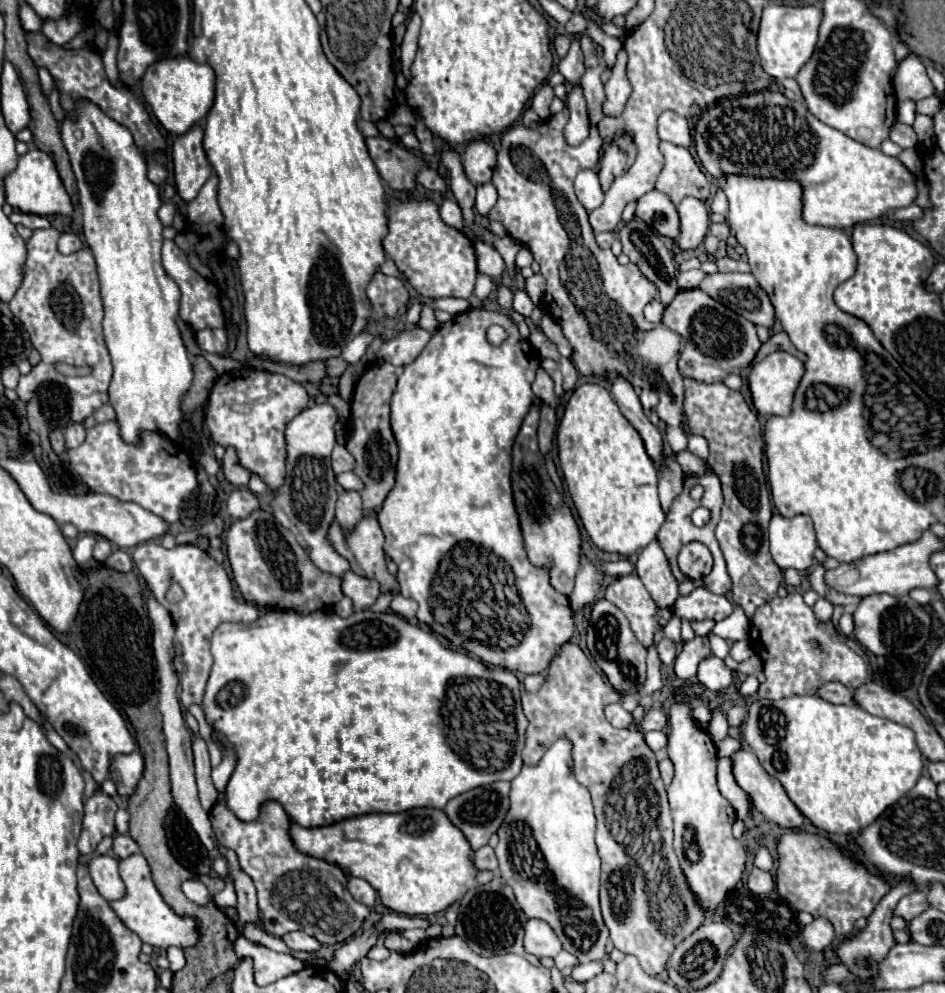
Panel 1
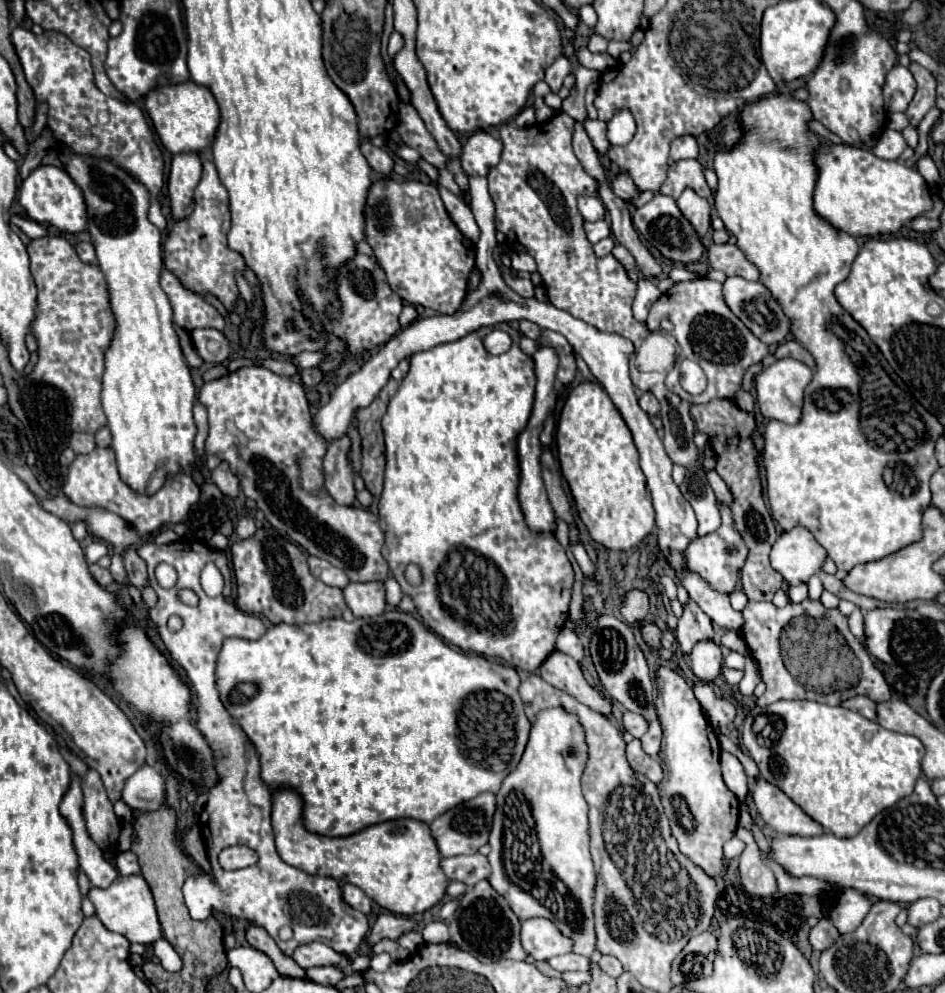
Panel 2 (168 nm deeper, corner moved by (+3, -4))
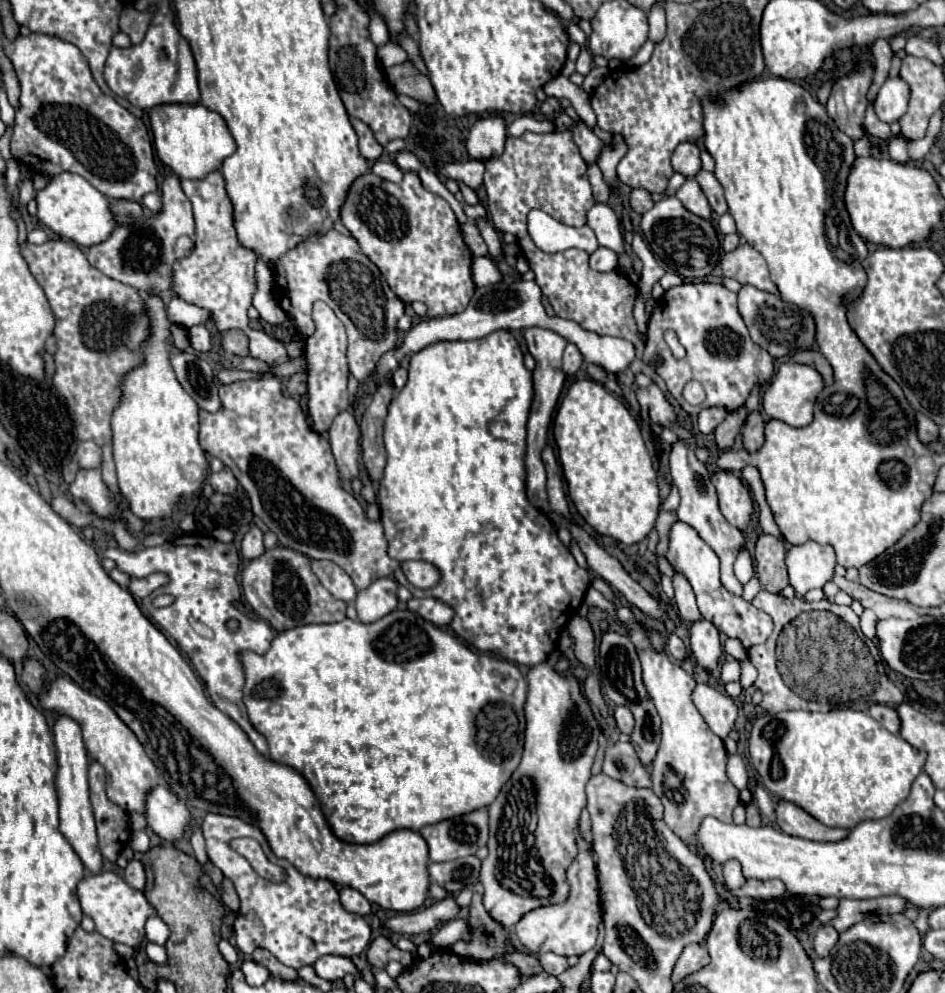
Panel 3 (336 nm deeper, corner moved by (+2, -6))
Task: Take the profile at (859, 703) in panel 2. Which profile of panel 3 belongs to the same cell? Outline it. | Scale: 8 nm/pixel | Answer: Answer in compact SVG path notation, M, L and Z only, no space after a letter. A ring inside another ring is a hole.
M870 704L868 714L876 722L880 722L886 730L890 730L892 734L898 734L898 714L894 712L894 708L888 708L884 704Z

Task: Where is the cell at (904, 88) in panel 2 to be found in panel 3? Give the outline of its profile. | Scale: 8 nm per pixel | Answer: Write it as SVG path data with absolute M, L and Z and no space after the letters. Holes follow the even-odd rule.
M900 76L888 78L882 84L882 88L878 90L878 96L874 102L874 112L886 124L896 122L904 116L908 98L910 98L910 86Z

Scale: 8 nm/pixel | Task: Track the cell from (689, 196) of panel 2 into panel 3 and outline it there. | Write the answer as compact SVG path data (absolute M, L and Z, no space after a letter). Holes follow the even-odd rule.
M688 178L676 192L676 198L684 204L686 210L690 210L692 214L704 218L704 220L710 220L710 214L712 214L712 208L704 196L704 192L700 190L700 186Z

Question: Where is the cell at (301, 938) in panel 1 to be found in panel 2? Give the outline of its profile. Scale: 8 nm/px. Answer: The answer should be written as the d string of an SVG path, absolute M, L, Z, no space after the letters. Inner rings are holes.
M311 942L299 946L293 954L293 960L307 970L313 966L337 966L341 962L341 954L321 942Z

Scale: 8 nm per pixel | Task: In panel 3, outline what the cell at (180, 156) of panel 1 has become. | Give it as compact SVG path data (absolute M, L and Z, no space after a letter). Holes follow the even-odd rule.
M170 172L166 180L162 182L162 202L164 202L162 214L156 214L138 226L116 228L108 240L90 246L86 252L88 262L94 268L98 268L102 274L114 280L120 280L124 284L130 284L140 292L170 290L170 276L172 276L174 260L188 256L188 250L182 250L178 246L178 240L182 236L194 240L192 204L188 196L182 192L180 176L176 176L174 172Z

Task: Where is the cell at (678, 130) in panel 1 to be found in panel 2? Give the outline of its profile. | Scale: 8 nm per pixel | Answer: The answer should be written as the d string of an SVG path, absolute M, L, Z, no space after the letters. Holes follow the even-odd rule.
M679 136L671 142L671 160L697 158L697 142L693 136Z

